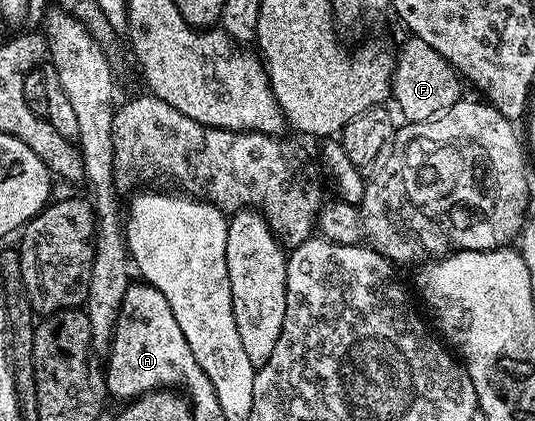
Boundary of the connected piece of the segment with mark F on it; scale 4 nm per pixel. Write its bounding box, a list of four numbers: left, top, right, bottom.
[392,37,464,123]

